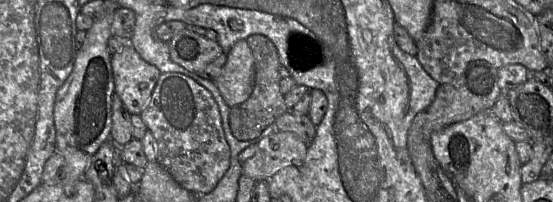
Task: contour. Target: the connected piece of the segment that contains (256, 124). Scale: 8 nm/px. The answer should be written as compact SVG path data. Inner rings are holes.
M252 34L245 39L252 50L255 73L251 95L243 103L230 107L229 124L235 138L240 141L253 141L288 108L280 90L281 67L279 53L275 44L262 34Z

